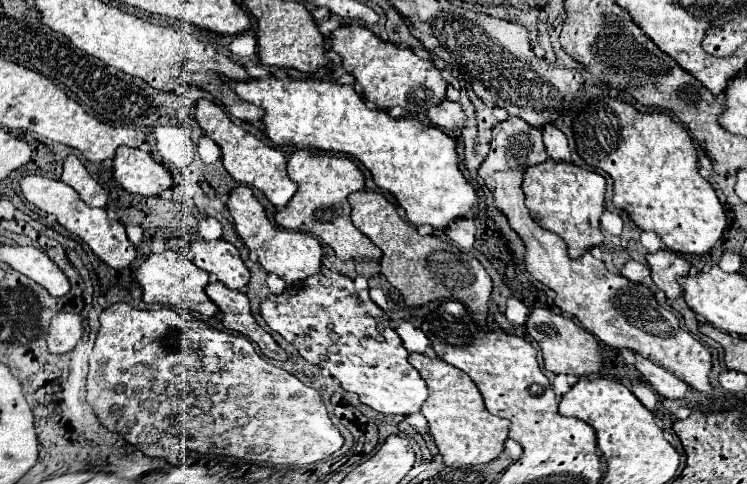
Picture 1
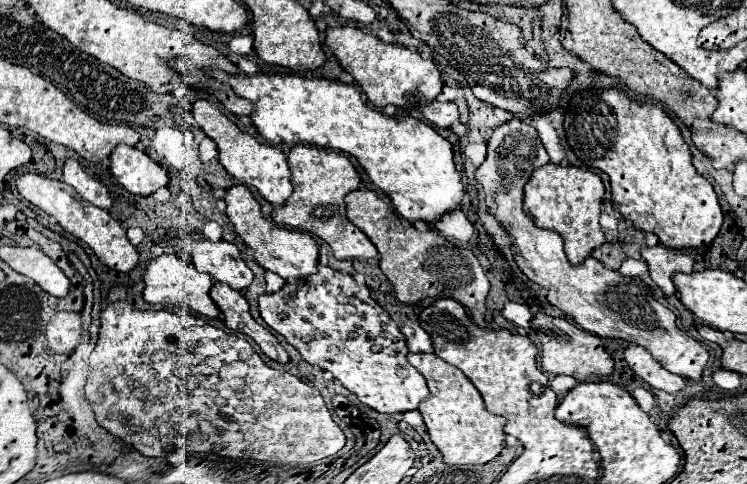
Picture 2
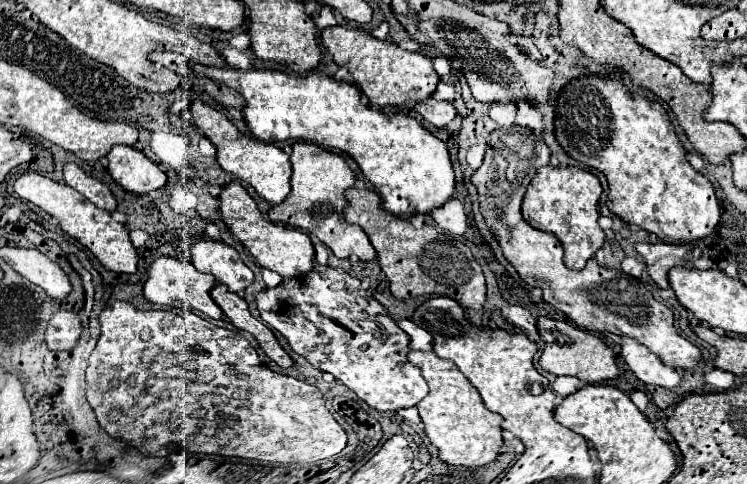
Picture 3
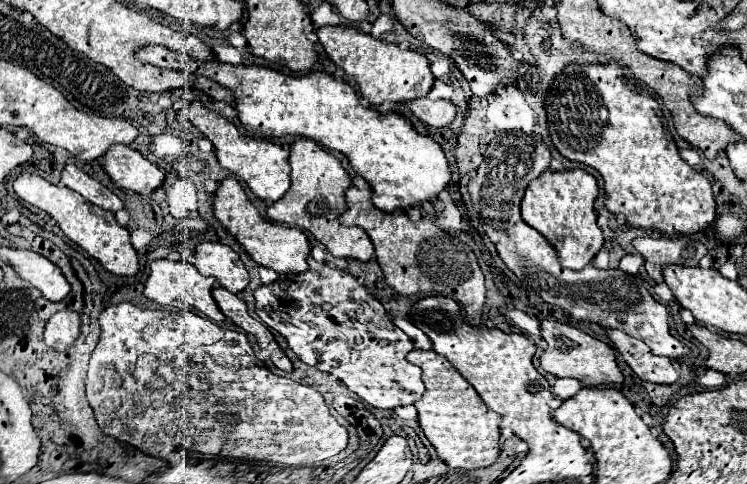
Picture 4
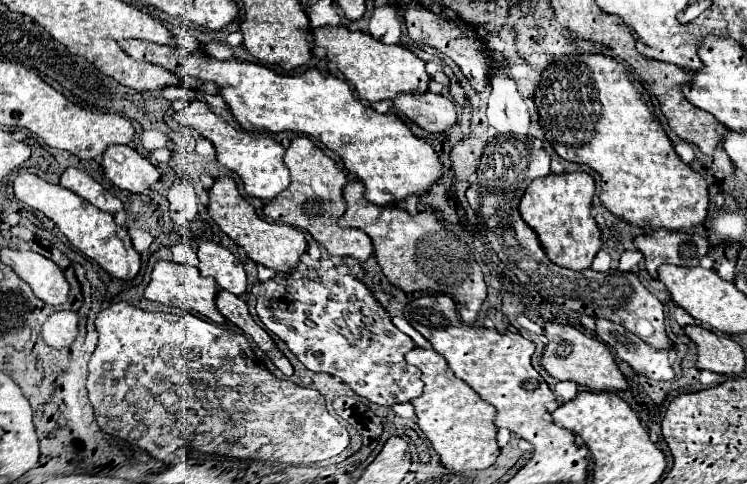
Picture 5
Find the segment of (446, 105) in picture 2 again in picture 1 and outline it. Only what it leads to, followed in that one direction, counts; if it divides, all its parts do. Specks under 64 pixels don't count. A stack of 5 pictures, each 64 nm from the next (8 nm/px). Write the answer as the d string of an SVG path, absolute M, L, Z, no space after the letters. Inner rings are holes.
M444 100L440 106L430 108L428 118L434 126L446 128L446 130L462 130L466 126L466 114L458 102Z

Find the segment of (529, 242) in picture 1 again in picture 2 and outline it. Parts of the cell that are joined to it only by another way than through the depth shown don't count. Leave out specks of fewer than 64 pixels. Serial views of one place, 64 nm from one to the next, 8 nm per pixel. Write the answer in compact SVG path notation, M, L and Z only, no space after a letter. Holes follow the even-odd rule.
M514 118L514 120L506 122L506 124L502 124L502 126L494 128L494 132L492 132L492 136L490 136L490 144L488 144L488 156L486 156L486 160L482 162L482 166L478 166L478 170L476 170L476 178L478 178L478 182L482 184L482 188L484 188L484 192L486 192L488 212L494 214L494 216L500 220L500 224L508 230L508 234L514 238L514 258L516 258L520 270L522 270L532 282L536 282L536 284L540 284L542 288L546 288L546 290L548 290L548 302L550 302L552 306L560 308L566 316L574 318L580 328L584 328L584 330L588 330L588 332L592 332L592 334L596 334L596 336L600 336L600 338L624 340L624 342L628 342L628 344L638 344L638 346L646 348L668 372L680 374L682 378L692 380L692 382L702 382L702 372L704 372L704 368L706 368L706 364L708 364L708 358L710 358L708 350L706 350L698 340L690 338L682 328L676 326L676 314L674 314L670 308L662 306L662 304L652 296L650 288L648 288L642 280L638 280L638 278L636 278L636 280L634 280L634 278L626 278L626 276L622 276L620 272L608 270L600 260L596 260L596 258L592 258L592 256L588 256L588 258L586 258L582 264L578 264L578 266L570 264L568 258L566 258L566 254L564 254L564 242L562 242L560 234L538 228L538 226L524 214L524 210L522 210L522 194L524 194L522 188L524 188L526 180L530 178L530 172L532 172L534 168L542 166L542 164L548 164L548 154L546 154L546 150L544 150L544 146L542 146L542 140L540 140L536 128L532 128L530 124L526 124L526 122L518 120L518 118ZM600 268L604 268L606 272L610 272L610 276L614 278L610 284L616 286L616 288L606 288L606 286L600 288L600 286L598 286L596 276L598 276Z

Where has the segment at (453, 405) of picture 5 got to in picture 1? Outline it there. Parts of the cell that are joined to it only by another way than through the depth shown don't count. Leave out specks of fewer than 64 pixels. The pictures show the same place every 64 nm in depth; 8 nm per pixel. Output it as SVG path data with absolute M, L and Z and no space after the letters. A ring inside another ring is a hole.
M410 354L408 362L424 378L430 396L422 406L422 414L428 420L430 434L444 458L444 464L460 468L492 462L504 450L504 440L508 438L510 422L490 414L484 406L482 394L476 384L456 366L446 364L440 358L428 358L424 354Z

